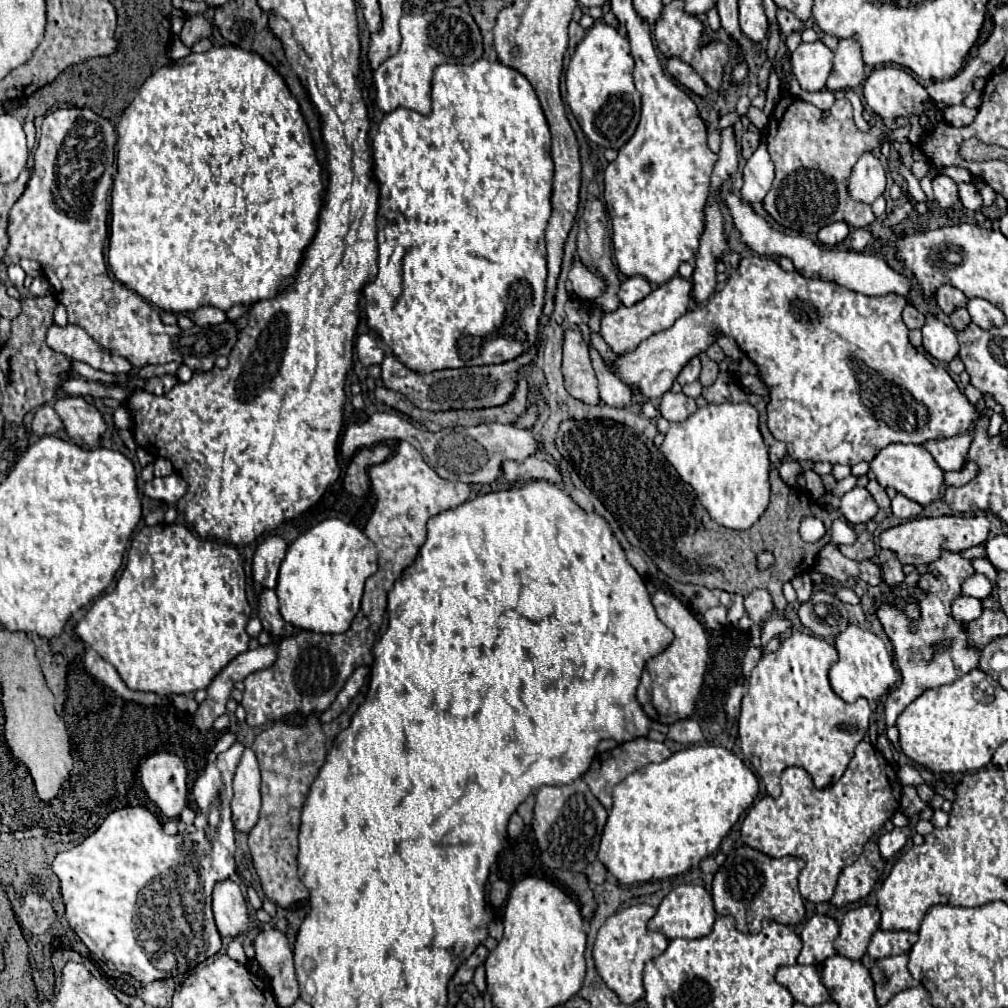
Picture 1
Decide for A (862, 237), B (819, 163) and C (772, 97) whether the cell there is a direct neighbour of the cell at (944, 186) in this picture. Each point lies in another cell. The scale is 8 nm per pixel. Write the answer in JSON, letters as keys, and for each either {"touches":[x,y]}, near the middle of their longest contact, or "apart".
{"A":"apart","B":"apart","C":"apart"}

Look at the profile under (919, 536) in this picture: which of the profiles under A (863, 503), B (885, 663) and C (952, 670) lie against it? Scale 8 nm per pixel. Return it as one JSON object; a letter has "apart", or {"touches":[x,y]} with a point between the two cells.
{"A":"apart","B":"apart","C":{"touches":[943,553]}}

